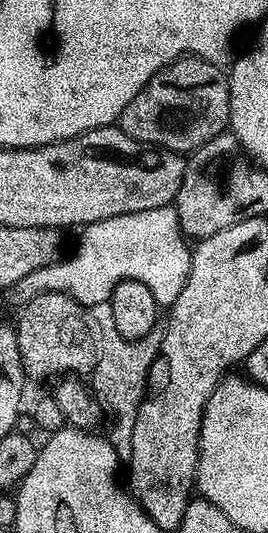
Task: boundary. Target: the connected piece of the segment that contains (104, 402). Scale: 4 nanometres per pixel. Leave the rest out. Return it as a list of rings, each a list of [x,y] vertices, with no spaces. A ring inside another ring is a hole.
[[[111,301],[103,302],[100,307],[93,309],[90,318],[98,335],[96,363],[90,372],[90,379],[92,378],[90,388],[101,407],[105,411],[122,414],[124,426],[130,428],[146,396],[144,389],[148,386],[148,373],[151,372],[155,362],[157,365],[158,355],[162,350],[161,335],[153,332],[141,338],[124,338],[115,329]]]

